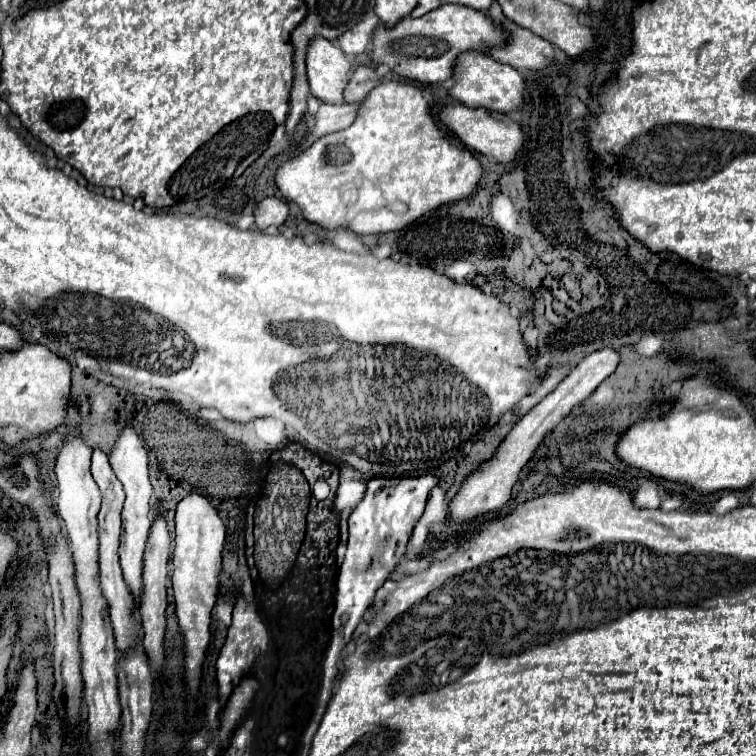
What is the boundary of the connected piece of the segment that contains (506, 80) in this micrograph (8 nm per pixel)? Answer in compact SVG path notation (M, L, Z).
M462 52L458 58L456 58L456 66L454 66L454 74L452 74L452 88L448 88L448 94L462 102L464 106L470 106L470 108L488 108L488 110L494 110L494 112L514 112L518 110L522 104L524 104L524 78L508 64L502 64L502 62L496 62L494 58L490 58L488 54L482 54L482 52Z

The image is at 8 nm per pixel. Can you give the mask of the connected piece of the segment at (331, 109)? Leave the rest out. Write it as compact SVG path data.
M324 104L320 110L314 114L314 126L308 128L308 132L314 138L320 138L324 134L332 134L336 130L348 128L352 124L356 110L360 104Z

